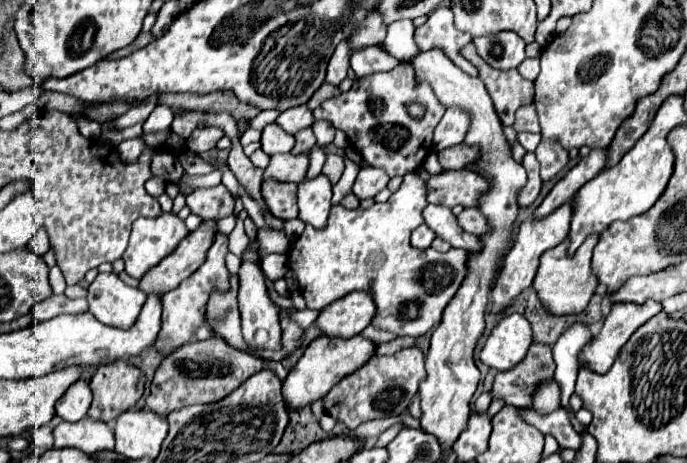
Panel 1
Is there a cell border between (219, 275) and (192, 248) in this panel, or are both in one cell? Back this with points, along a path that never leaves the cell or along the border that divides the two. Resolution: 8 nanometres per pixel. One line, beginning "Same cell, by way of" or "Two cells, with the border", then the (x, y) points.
Two cells, with the border (160, 296), (176, 289), (185, 279), (188, 279), (197, 271), (203, 264), (203, 261), (205, 261), (207, 251), (213, 244), (215, 235), (218, 232)

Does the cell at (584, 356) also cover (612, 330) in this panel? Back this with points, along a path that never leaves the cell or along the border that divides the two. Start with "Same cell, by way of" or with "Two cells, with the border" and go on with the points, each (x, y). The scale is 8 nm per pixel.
Same cell, by way of (602, 348)

